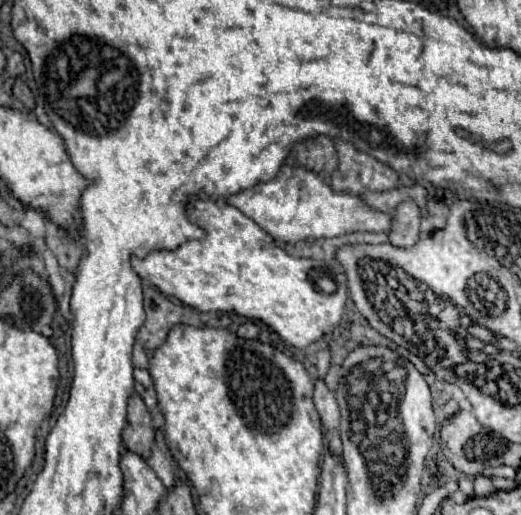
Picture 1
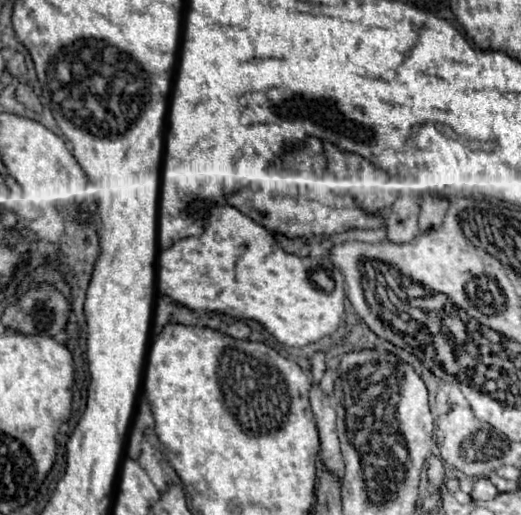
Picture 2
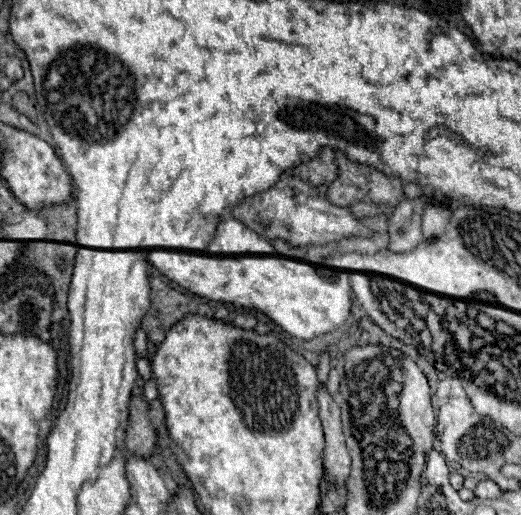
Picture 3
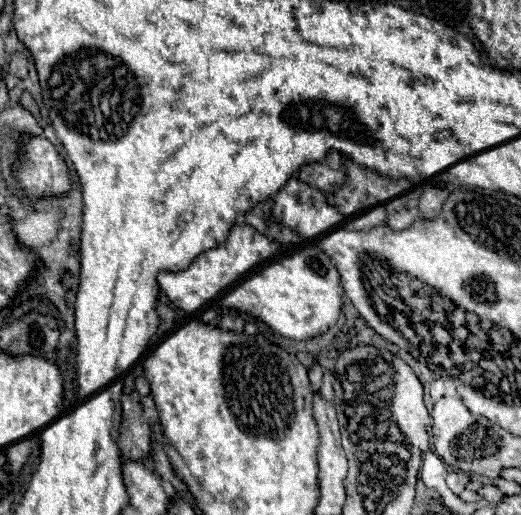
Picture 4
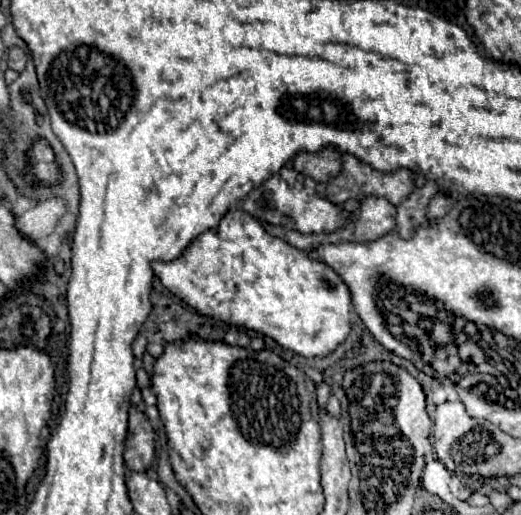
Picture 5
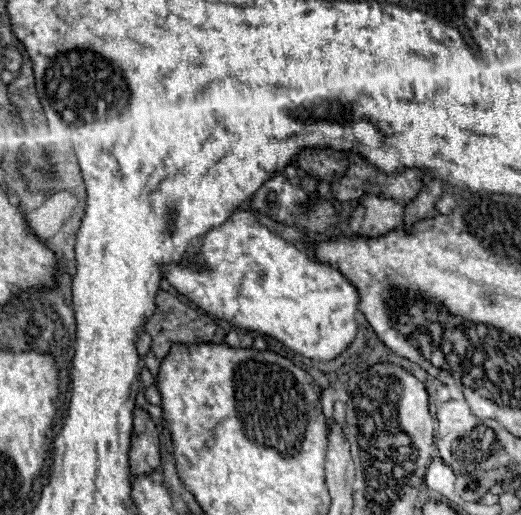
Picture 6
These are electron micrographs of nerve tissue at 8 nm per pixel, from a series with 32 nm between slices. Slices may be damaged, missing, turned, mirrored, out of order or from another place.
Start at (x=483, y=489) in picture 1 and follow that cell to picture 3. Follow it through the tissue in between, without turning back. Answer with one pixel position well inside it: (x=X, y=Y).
(x=487, y=489)

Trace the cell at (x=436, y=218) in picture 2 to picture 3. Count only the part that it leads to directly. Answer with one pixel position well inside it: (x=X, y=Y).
(x=435, y=219)

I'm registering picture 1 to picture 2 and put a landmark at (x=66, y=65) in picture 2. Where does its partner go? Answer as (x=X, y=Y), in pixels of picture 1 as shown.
(x=62, y=63)

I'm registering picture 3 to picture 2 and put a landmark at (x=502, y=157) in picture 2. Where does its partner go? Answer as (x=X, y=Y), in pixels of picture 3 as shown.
(x=513, y=164)

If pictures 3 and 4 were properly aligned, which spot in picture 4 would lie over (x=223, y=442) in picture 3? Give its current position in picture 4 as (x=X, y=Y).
(x=218, y=443)

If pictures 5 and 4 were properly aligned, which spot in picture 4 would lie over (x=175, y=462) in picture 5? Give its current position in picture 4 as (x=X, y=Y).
(x=171, y=456)

